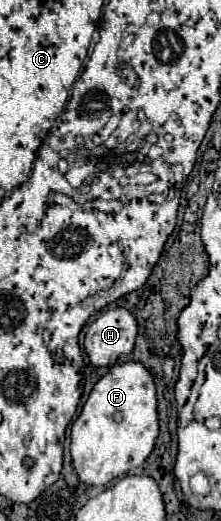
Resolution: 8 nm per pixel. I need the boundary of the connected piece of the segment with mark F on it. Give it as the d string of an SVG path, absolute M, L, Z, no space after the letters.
M124 362L124 364L112 366L110 372L96 382L78 420L72 426L70 454L72 454L72 464L78 478L92 486L106 486L110 480L138 468L150 456L158 438L160 424L158 424L156 406L158 406L158 400L156 400L154 380L140 362Z

